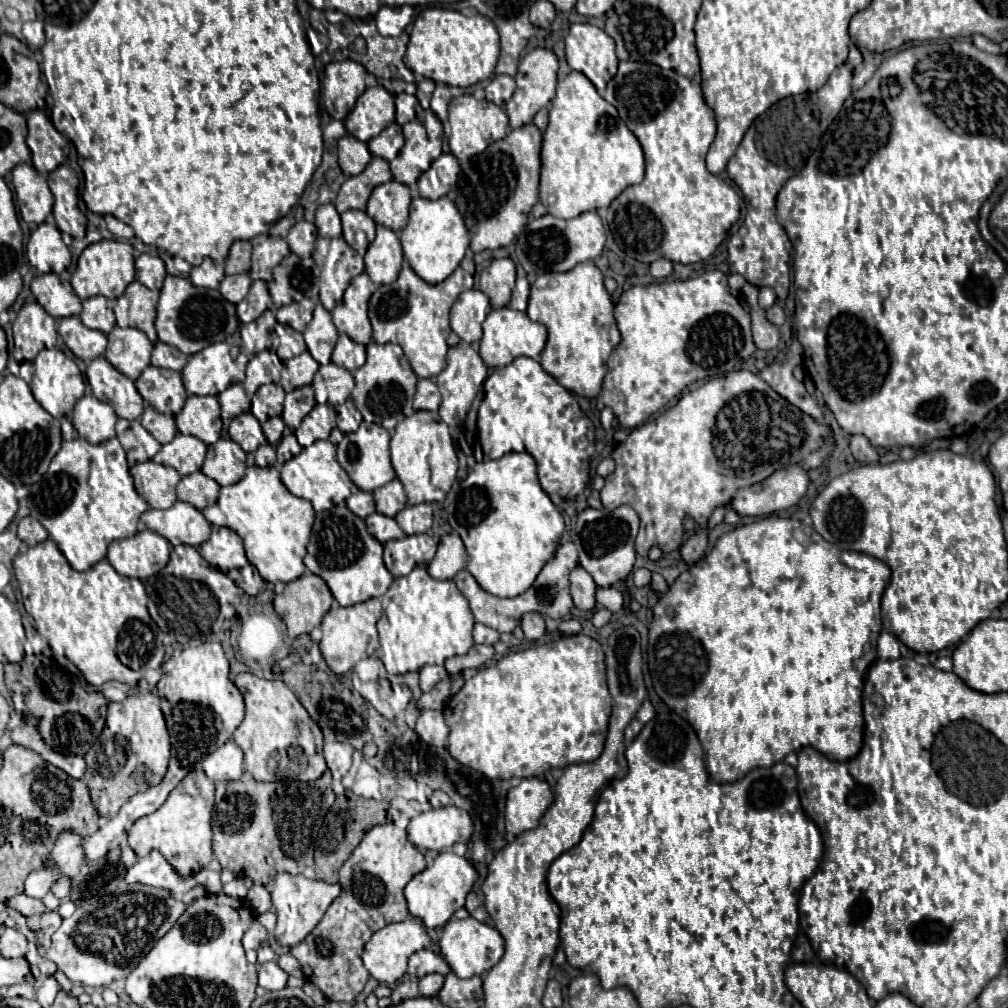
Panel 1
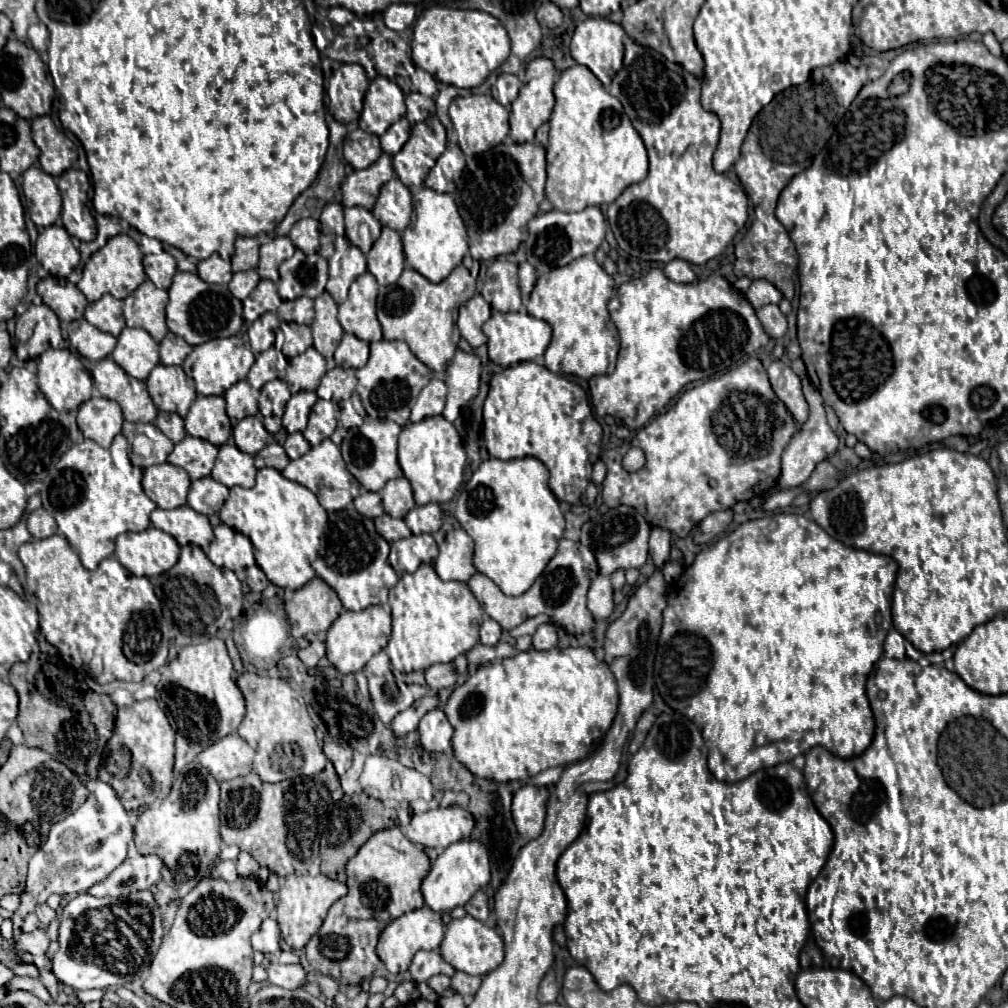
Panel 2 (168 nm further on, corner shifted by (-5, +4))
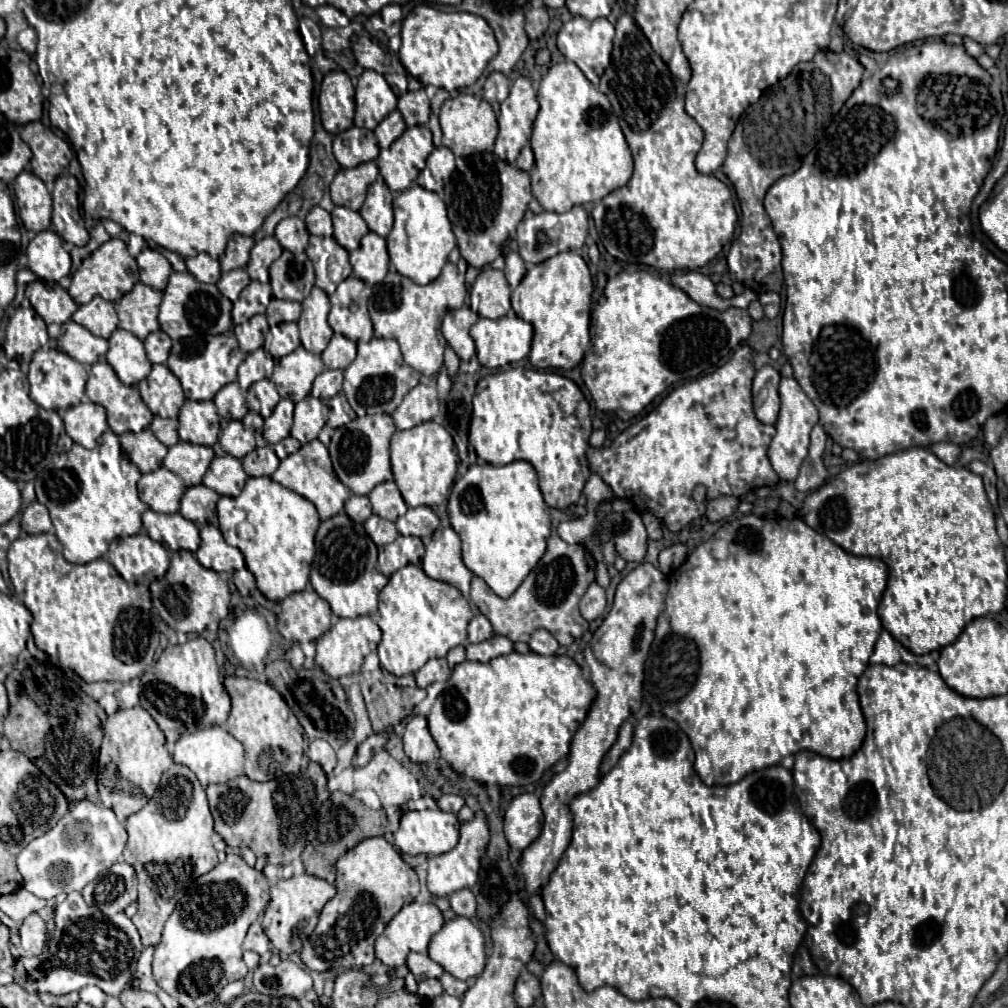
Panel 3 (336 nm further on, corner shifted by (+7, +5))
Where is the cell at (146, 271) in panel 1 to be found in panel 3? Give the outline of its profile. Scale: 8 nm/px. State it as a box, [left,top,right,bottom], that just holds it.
[138,249,172,291]

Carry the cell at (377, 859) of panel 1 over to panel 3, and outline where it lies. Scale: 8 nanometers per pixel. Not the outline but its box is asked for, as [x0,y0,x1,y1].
[300,837,420,971]

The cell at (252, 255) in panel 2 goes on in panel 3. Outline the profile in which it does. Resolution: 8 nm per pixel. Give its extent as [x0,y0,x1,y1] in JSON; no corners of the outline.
[220,235,254,273]

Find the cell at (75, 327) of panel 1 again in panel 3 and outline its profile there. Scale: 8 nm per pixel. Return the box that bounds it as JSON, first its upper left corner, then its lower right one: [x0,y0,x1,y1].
[58,321,108,365]

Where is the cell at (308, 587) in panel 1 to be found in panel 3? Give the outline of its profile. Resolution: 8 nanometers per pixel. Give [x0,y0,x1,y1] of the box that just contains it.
[278,587,332,641]

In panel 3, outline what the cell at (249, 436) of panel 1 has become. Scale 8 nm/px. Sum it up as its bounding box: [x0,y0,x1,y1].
[220,421,256,459]

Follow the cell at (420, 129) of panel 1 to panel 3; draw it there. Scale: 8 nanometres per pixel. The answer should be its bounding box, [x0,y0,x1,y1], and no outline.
[376,125,432,191]

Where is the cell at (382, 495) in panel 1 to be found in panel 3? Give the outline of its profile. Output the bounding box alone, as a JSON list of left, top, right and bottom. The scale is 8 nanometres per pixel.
[368,481,406,521]

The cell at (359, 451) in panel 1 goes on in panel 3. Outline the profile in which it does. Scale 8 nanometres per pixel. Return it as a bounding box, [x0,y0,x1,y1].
[330,415,396,495]

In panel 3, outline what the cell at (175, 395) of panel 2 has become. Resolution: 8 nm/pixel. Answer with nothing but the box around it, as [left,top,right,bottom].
[138,365,184,417]

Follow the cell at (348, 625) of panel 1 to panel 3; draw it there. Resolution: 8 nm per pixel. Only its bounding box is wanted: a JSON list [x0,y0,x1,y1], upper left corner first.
[316,615,380,679]

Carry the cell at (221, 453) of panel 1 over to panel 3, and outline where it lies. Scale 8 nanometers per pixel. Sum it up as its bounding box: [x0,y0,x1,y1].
[202,455,248,497]

